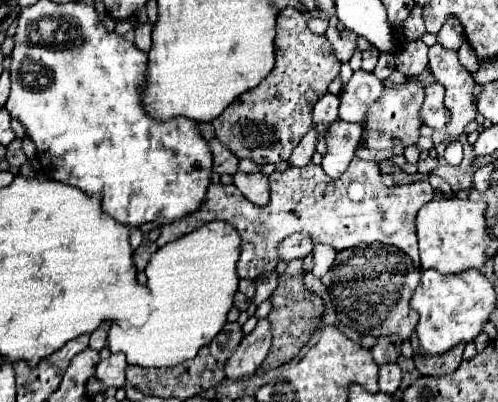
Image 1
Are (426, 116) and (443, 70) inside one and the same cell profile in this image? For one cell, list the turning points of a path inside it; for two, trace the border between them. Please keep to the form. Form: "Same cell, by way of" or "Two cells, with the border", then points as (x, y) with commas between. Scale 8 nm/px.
Two cells, with the border (436, 82), (439, 82), (445, 88), (444, 104), (449, 115), (449, 120), (448, 124), (446, 124), (446, 128)

